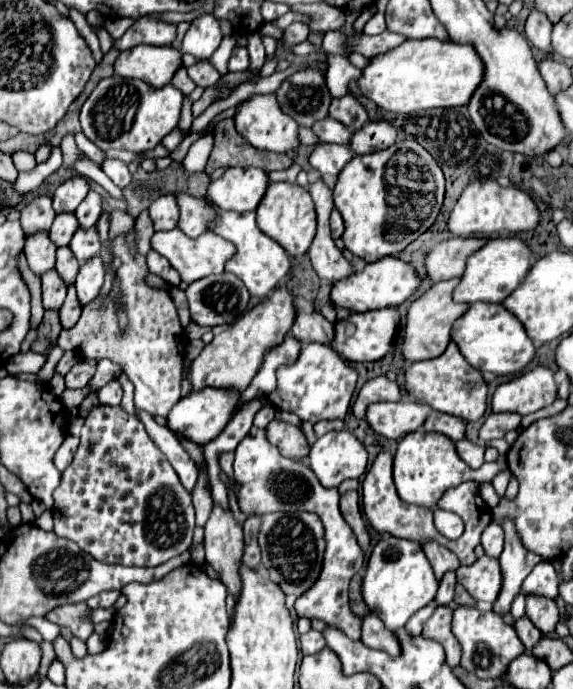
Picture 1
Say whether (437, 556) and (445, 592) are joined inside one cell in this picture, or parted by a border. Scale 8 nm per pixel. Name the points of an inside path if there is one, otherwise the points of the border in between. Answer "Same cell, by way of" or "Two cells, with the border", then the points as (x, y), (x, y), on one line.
Two cells, with the border (439, 581), (441, 581), (441, 579), (451, 571), (456, 573)

